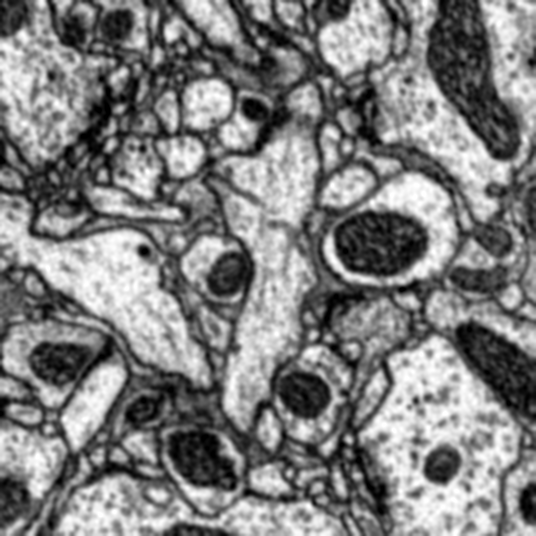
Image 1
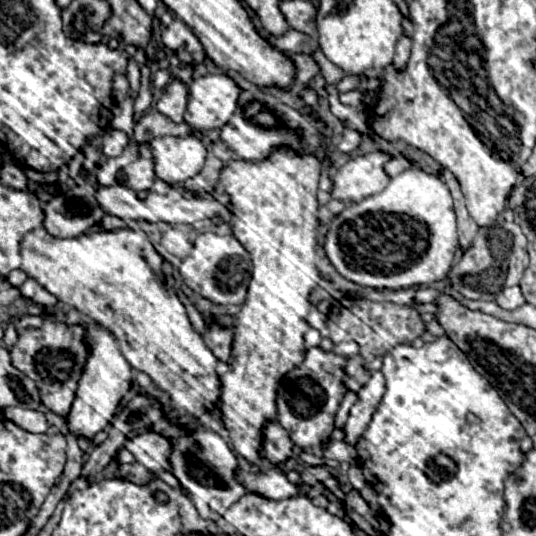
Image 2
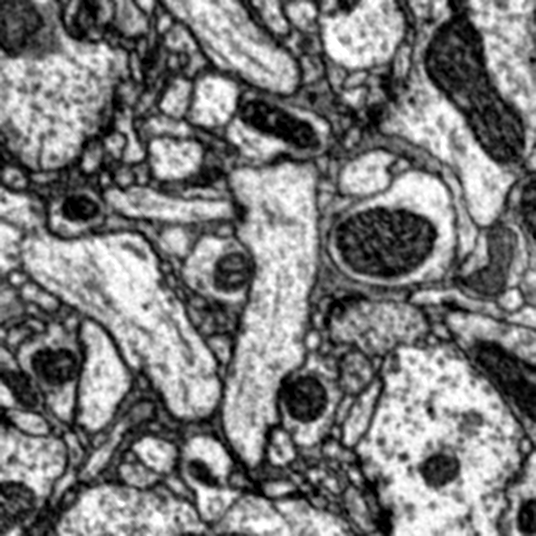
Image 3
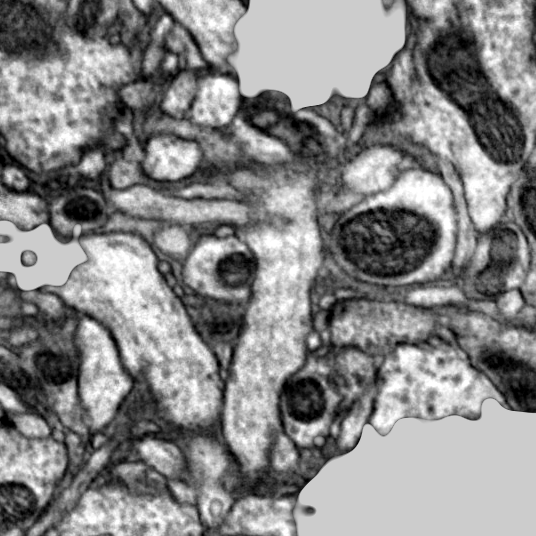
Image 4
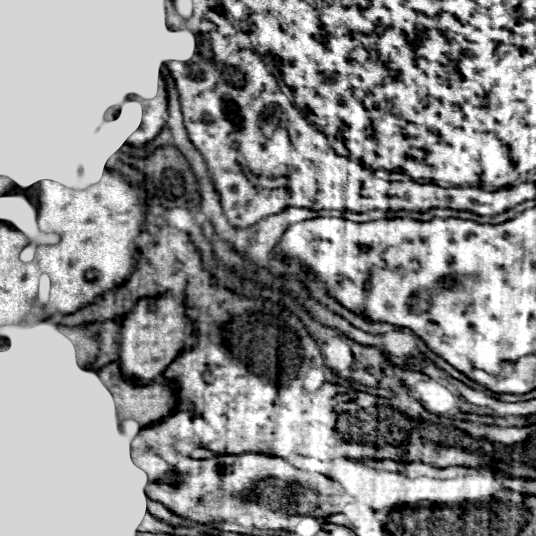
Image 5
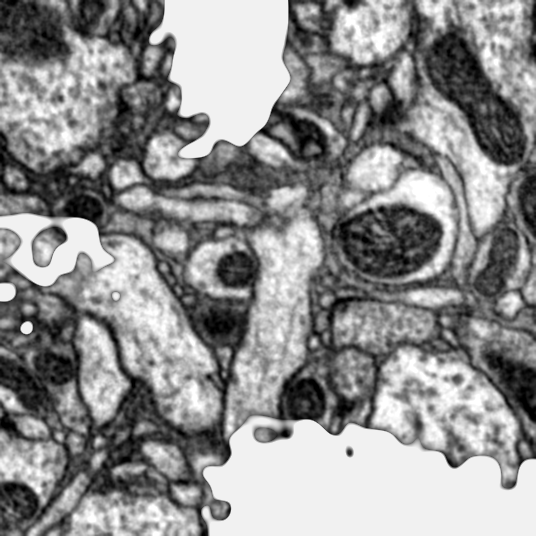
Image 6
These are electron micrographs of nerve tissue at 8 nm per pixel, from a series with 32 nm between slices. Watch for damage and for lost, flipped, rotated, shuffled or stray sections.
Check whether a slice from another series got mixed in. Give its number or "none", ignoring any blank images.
5

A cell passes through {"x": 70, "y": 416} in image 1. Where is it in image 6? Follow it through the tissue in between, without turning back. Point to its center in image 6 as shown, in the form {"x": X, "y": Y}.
{"x": 104, "y": 386}

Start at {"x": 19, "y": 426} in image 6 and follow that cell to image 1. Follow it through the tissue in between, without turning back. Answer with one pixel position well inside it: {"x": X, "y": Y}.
{"x": 25, "y": 414}

